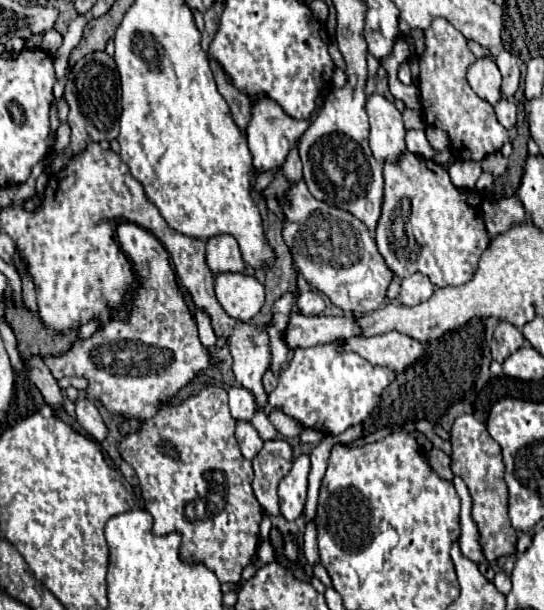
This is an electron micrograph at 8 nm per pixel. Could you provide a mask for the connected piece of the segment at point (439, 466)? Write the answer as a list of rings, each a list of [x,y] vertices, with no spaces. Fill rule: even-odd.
[[[431,448],[431,450],[427,452],[427,460],[429,460],[431,468],[433,468],[443,480],[453,482],[455,474],[453,474],[453,470],[451,470],[451,466],[449,466],[451,460],[449,460],[449,456],[447,456],[443,450],[439,450],[439,448]]]

